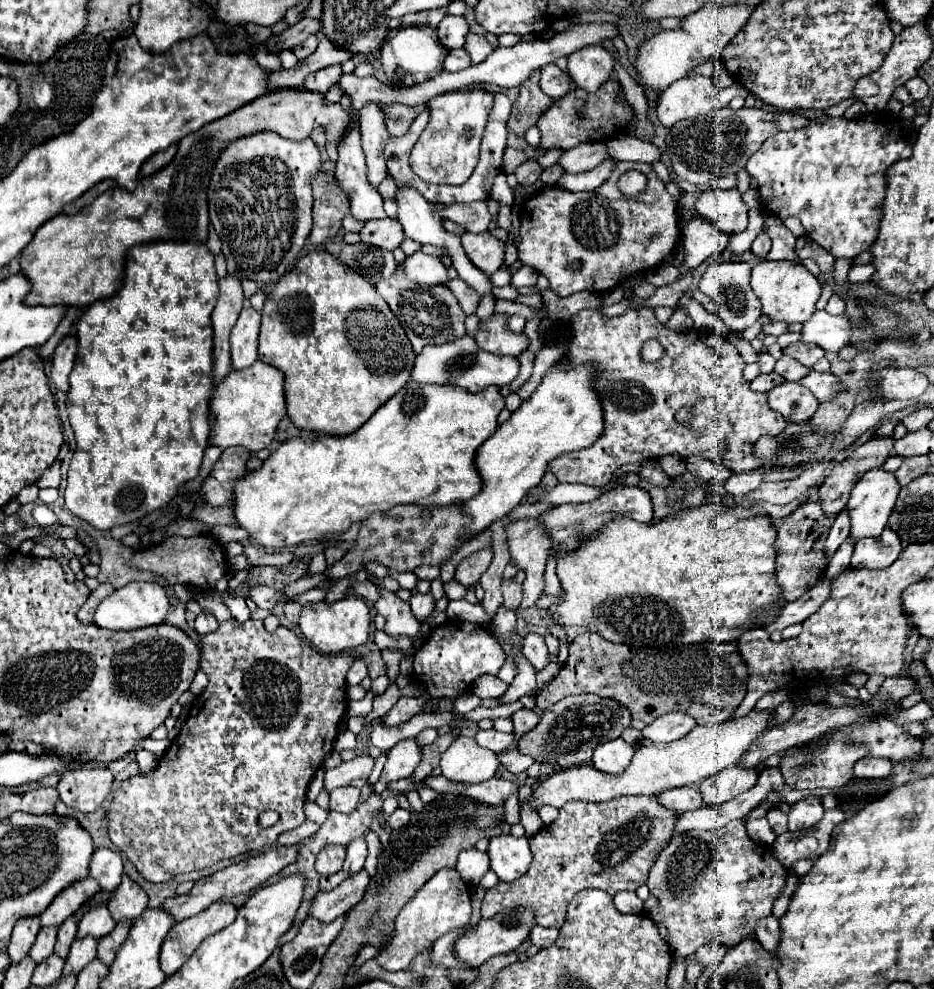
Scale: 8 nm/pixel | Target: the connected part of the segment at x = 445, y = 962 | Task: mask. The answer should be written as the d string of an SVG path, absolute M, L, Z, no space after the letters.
M460 928L460 930L450 930L448 934L440 936L436 942L434 942L434 952L432 952L432 962L434 964L442 964L442 966L448 966L448 968L464 968L466 964L460 962L454 954L454 944L456 940L466 932L466 928Z

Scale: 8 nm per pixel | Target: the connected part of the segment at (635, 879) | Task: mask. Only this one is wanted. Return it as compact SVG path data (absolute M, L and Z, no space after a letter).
M624 796L608 802L568 802L564 808L560 808L558 818L542 826L532 838L530 838L530 850L534 854L534 860L524 876L520 876L514 882L498 882L494 888L486 890L486 896L482 900L482 916L494 916L504 910L514 910L516 906L532 908L538 914L540 926L554 926L560 928L566 918L566 908L574 894L586 890L586 888L598 888L614 896L620 890L636 890L642 886L648 878L650 868L654 866L658 854L672 838L672 826L676 824L678 814L672 814L670 810L664 810L664 806L656 806L654 796Z

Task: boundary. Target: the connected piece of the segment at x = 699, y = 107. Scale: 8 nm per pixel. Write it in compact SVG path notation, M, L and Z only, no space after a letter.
M694 74L694 76L684 76L684 78L672 82L672 84L662 92L662 96L660 96L660 100L658 100L658 106L656 106L656 110L658 110L658 120L660 120L666 128L670 128L670 126L674 126L674 124L680 122L680 120L696 118L696 116L708 114L708 112L714 110L714 108L728 106L728 102L730 102L734 96L746 98L748 92L746 92L742 86L736 86L736 84L732 84L730 88L726 88L726 90L720 92L720 90L714 86L714 80L708 78L708 76L698 76L698 74Z

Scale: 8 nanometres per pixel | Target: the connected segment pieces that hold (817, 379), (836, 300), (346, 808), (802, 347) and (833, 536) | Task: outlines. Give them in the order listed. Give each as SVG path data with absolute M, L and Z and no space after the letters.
M810 370L810 372L800 380L800 384L806 386L820 402L830 400L830 398L840 390L838 378L832 376L830 372L816 372L816 370Z
M834 294L834 296L828 300L828 304L826 304L826 312L832 314L832 316L844 314L844 308L846 308L846 304L844 304L844 300L842 300L838 294Z
M336 788L330 792L330 810L334 812L352 812L356 808L360 790L356 788Z
M792 344L788 348L784 348L784 354L788 356L794 356L798 362L802 362L806 368L812 368L822 356L824 356L824 350L820 350L820 346L812 346L812 344Z
M844 510L840 516L834 518L832 530L824 542L824 552L828 558L832 558L834 552L840 548L840 544L848 538L848 532L850 532L850 518L848 518L848 512Z

